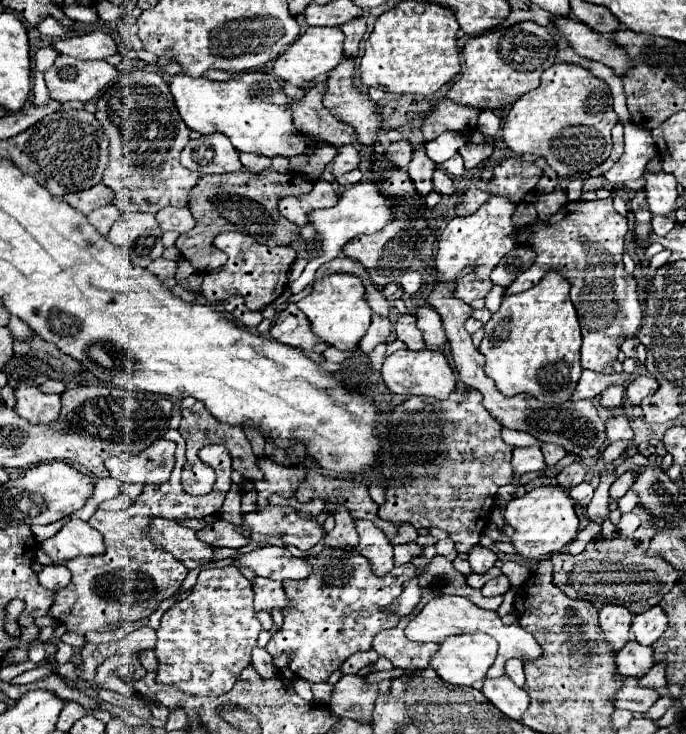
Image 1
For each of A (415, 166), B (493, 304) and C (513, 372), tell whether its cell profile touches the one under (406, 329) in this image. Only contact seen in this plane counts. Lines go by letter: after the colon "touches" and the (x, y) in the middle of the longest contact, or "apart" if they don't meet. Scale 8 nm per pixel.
A: apart
B: apart
C: apart

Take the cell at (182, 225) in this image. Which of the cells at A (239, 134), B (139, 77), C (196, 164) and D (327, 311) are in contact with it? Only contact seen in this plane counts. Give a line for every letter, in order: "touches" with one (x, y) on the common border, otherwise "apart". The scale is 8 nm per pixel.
A: apart
B: touches (171, 205)
C: apart
D: apart

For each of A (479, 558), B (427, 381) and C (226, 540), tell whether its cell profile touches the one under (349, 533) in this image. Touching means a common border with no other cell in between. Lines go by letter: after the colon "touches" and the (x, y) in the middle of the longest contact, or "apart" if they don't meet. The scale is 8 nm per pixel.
A: apart
B: apart
C: apart

